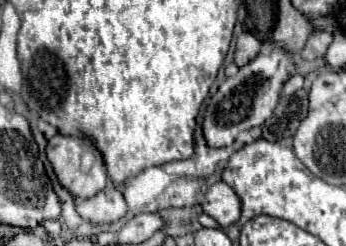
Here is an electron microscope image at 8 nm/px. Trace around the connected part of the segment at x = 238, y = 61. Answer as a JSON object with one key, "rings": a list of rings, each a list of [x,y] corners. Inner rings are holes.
{"rings":[[[241,33],[237,39],[237,49],[235,49],[235,65],[237,67],[247,65],[251,59],[259,55],[259,47],[261,43],[251,33]]]}

